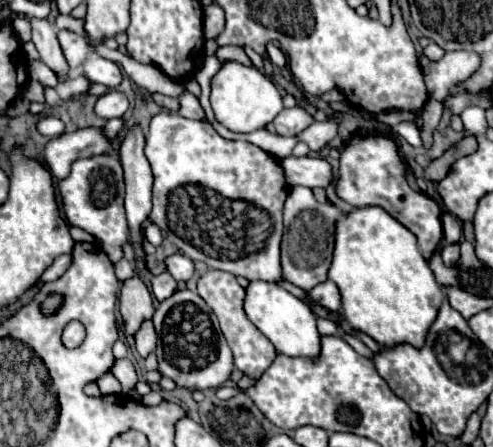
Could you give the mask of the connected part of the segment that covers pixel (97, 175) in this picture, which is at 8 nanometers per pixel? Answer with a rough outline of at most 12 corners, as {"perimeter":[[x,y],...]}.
{"perimeter":[[119,159],[75,161],[57,181],[65,219],[111,263],[129,243]]}

